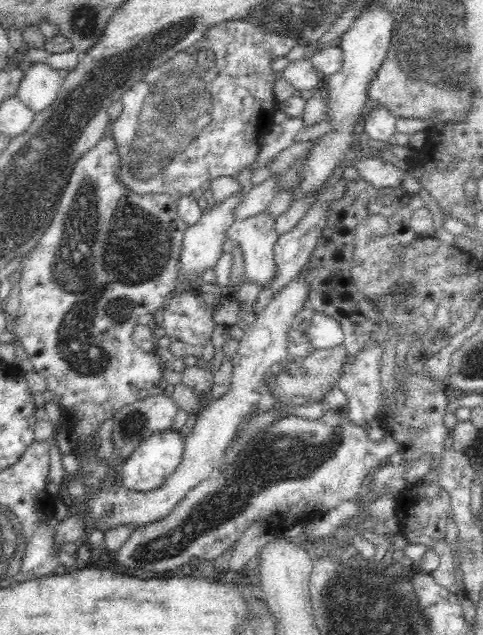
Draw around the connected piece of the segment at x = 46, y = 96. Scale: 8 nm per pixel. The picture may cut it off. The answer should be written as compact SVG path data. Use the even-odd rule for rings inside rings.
M47 63L28 64L17 96L33 113L45 110L58 95L61 80L58 71Z

